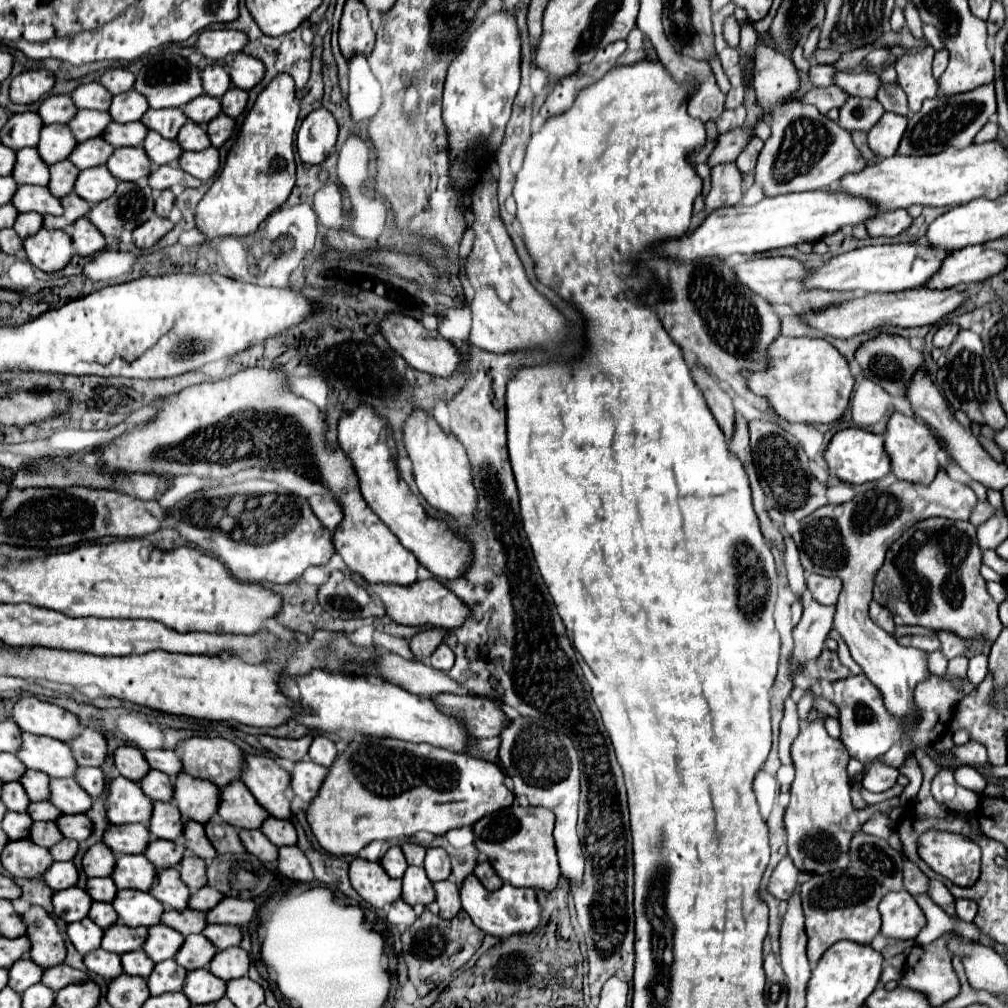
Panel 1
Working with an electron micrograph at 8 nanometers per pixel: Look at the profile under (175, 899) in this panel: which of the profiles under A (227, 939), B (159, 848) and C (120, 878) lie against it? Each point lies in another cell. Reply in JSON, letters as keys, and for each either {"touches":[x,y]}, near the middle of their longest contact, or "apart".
{"A":"apart","B":{"touches":[166,868]},"C":{"touches":[155,880]}}

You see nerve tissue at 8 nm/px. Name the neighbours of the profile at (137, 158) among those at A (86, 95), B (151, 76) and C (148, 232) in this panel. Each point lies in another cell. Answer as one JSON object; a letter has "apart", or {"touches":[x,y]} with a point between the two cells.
{"A":"apart","B":"apart","C":"apart"}

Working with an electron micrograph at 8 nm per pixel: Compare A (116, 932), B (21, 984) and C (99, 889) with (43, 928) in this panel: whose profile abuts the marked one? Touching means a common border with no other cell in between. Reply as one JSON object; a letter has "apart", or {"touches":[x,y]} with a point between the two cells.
{"A":"apart","B":{"touches":[36,963]},"C":"apart"}

